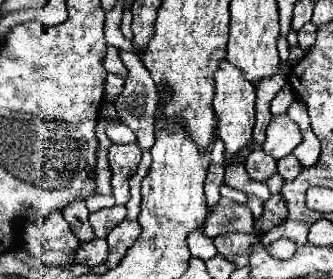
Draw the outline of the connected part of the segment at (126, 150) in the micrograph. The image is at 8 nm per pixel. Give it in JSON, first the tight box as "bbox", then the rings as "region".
{"bbox":[108,143,142,205],"region":[[[136,143],[130,145],[110,145],[108,163],[112,171],[112,197],[118,205],[126,205],[130,199],[128,179],[136,173],[142,151]]]}

